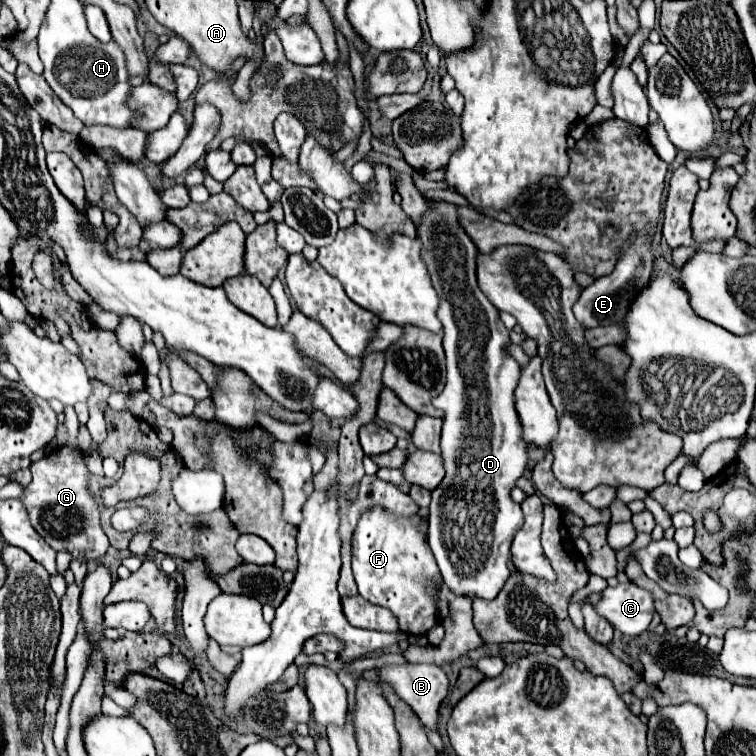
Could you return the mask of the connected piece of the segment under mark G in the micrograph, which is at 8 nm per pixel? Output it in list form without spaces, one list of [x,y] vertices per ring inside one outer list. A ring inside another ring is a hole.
[[[59,447],[47,453],[43,459],[31,463],[33,481],[27,485],[21,497],[29,511],[35,531],[55,549],[69,551],[73,557],[85,557],[87,561],[99,559],[109,549],[109,539],[101,529],[101,506],[87,491],[87,467],[83,459],[67,449]]]

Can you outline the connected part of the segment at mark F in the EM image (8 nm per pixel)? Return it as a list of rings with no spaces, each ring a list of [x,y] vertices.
[[[373,507],[363,513],[355,533],[353,533],[353,573],[359,595],[363,595],[373,605],[387,607],[399,621],[399,629],[411,635],[425,635],[437,621],[437,607],[433,601],[433,589],[439,581],[439,569],[433,559],[433,553],[427,545],[427,539],[417,531],[417,523],[423,521],[419,515],[411,519],[393,517],[381,507]]]

